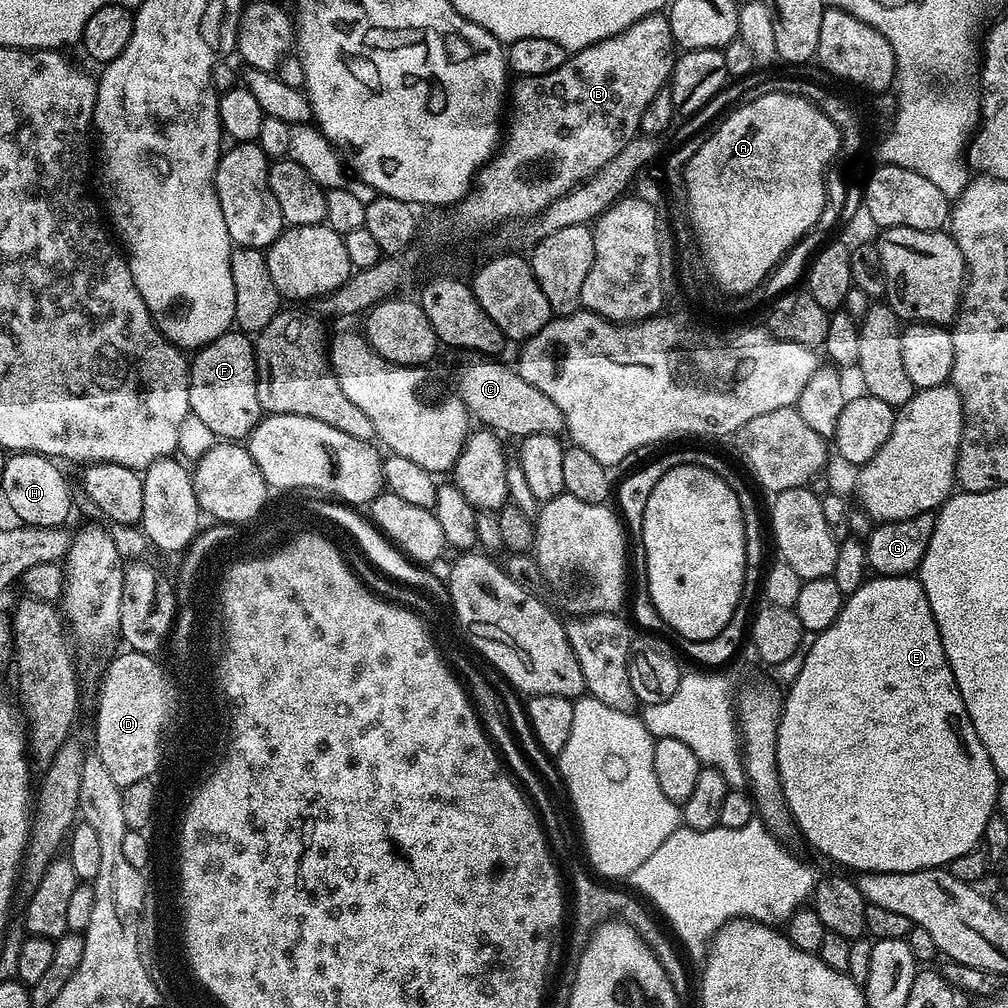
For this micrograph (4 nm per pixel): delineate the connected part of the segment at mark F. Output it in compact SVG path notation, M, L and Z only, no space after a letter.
M229 330L214 338L204 348L199 349L191 357L188 370L188 389L190 390L191 415L197 416L203 424L224 442L240 442L256 428L262 418L262 409L258 402L258 386L256 385L256 350L253 341L239 330Z

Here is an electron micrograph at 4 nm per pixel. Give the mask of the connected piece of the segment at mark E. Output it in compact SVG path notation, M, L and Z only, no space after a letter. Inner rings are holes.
M873 575L865 579L852 595L849 595L844 601L844 608L838 614L838 618L832 623L825 632L819 633L812 645L807 645L803 653L804 661L800 664L800 669L796 672L796 677L792 680L792 685L785 691L782 696L782 707L780 710L780 721L778 722L778 734L776 735L776 765L780 775L780 785L784 791L784 801L788 804L788 813L792 815L793 825L804 835L804 840L816 852L821 852L828 860L833 860L836 864L841 864L844 868L853 868L856 874L871 874L873 872L917 872L927 868L942 868L951 866L954 858L959 858L961 854L977 851L978 845L983 841L986 822L996 812L996 795L1001 786L1001 779L996 775L994 766L990 762L990 754L986 754L986 746L978 738L974 730L974 722L970 722L970 714L962 702L962 694L958 690L958 682L954 682L954 674L948 665L946 650L942 650L942 638L938 634L938 626L934 622L934 614L930 610L930 602L926 598L926 590L922 590L919 579L915 575L904 576L882 576Z

